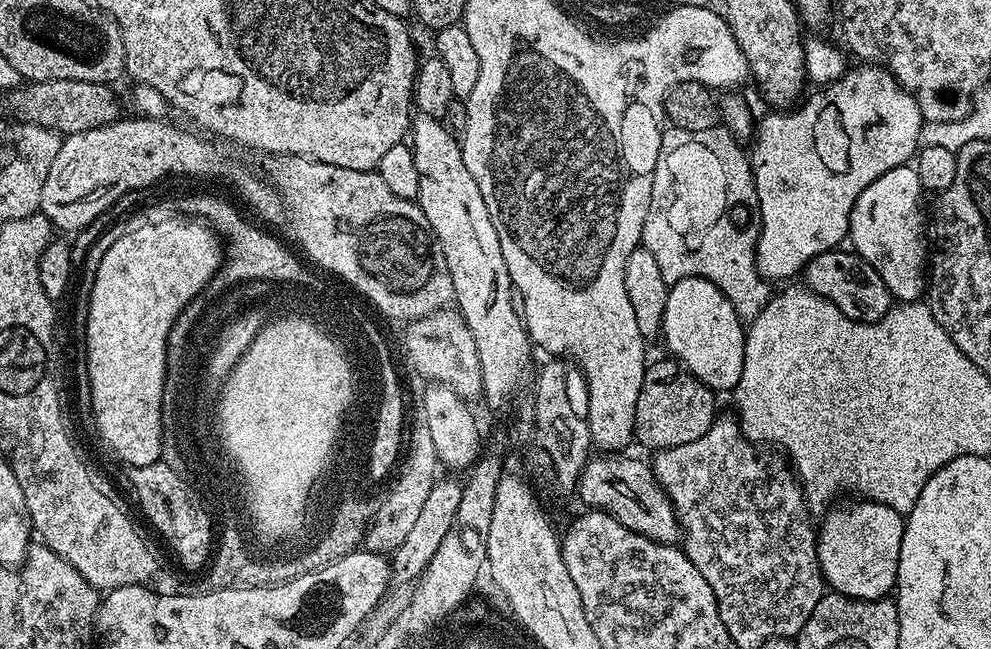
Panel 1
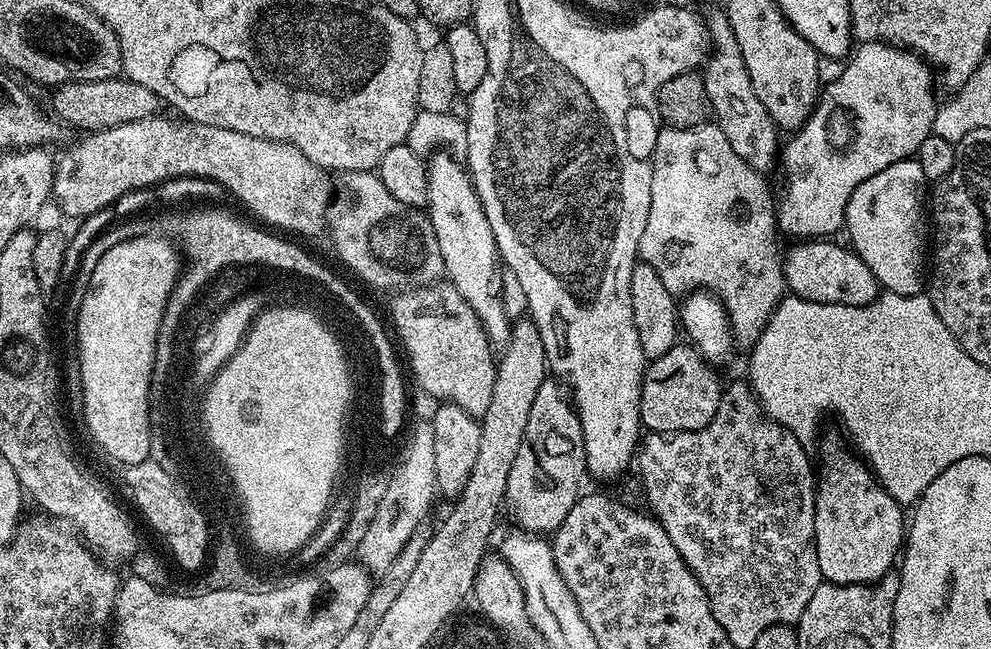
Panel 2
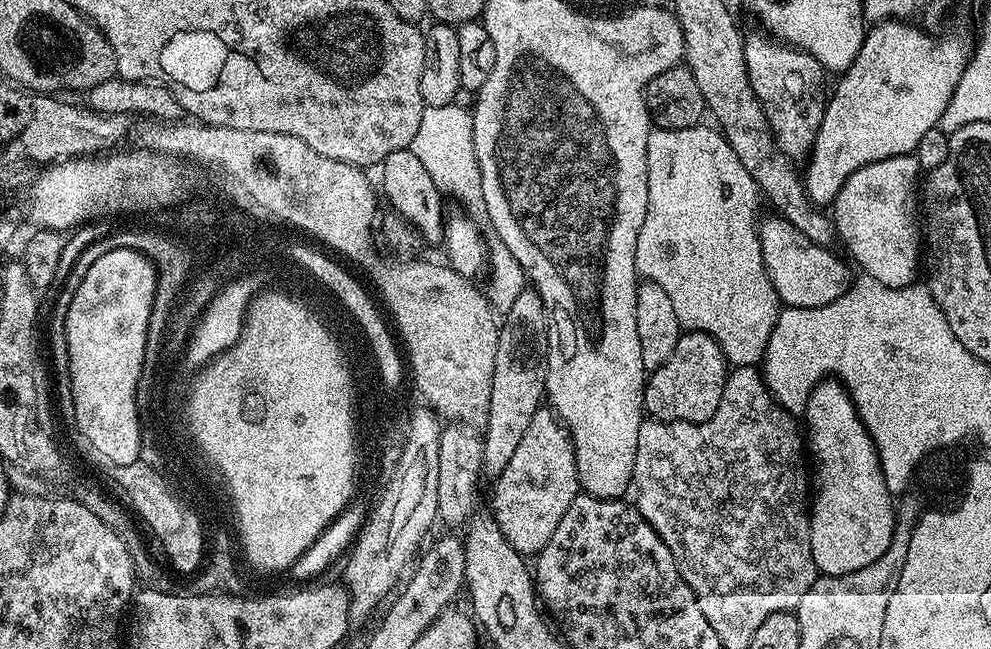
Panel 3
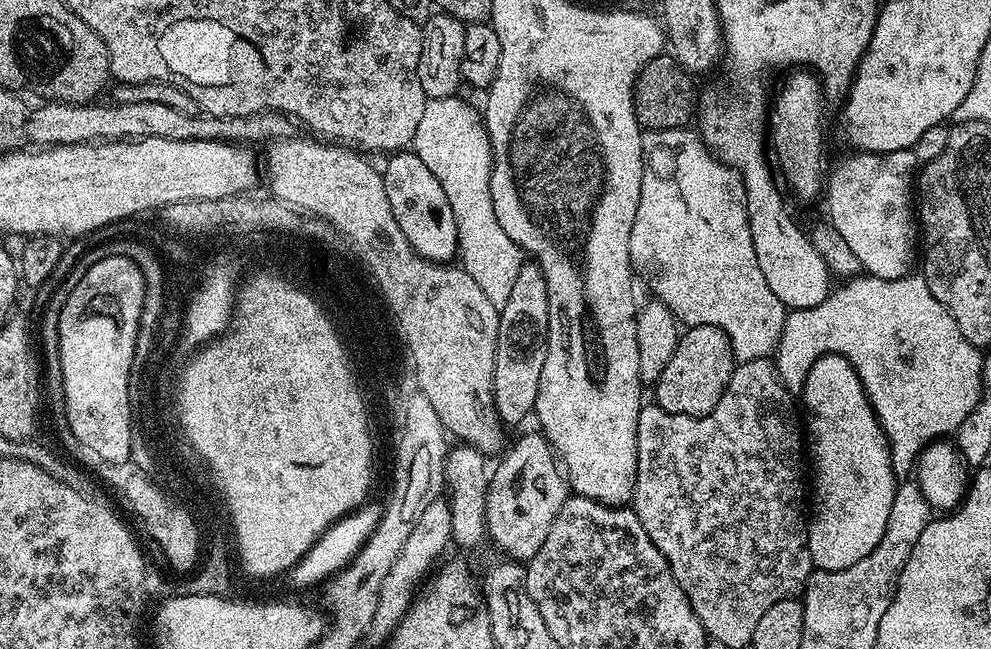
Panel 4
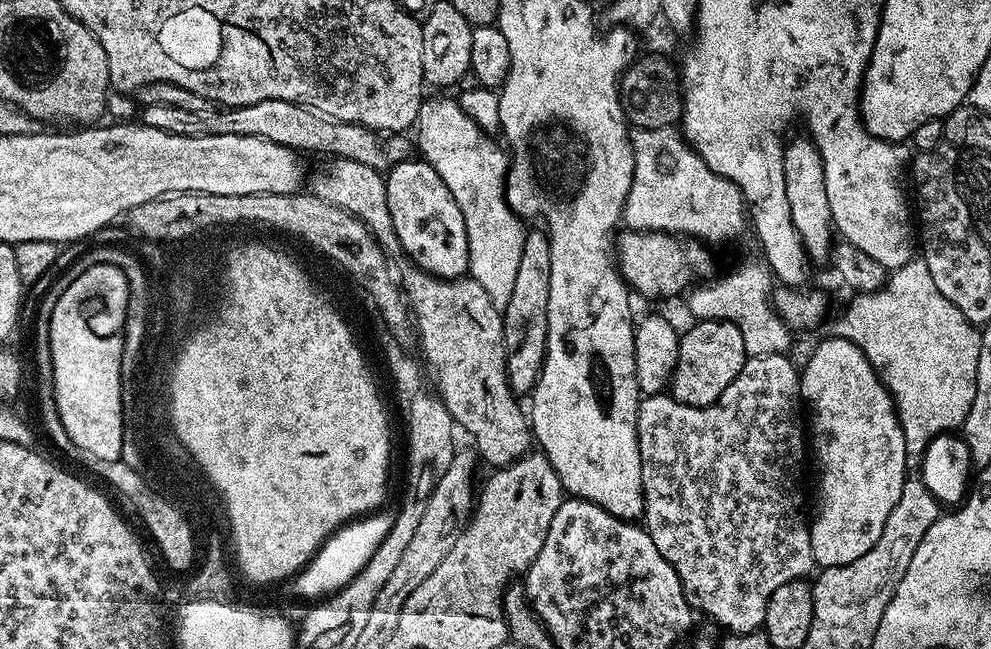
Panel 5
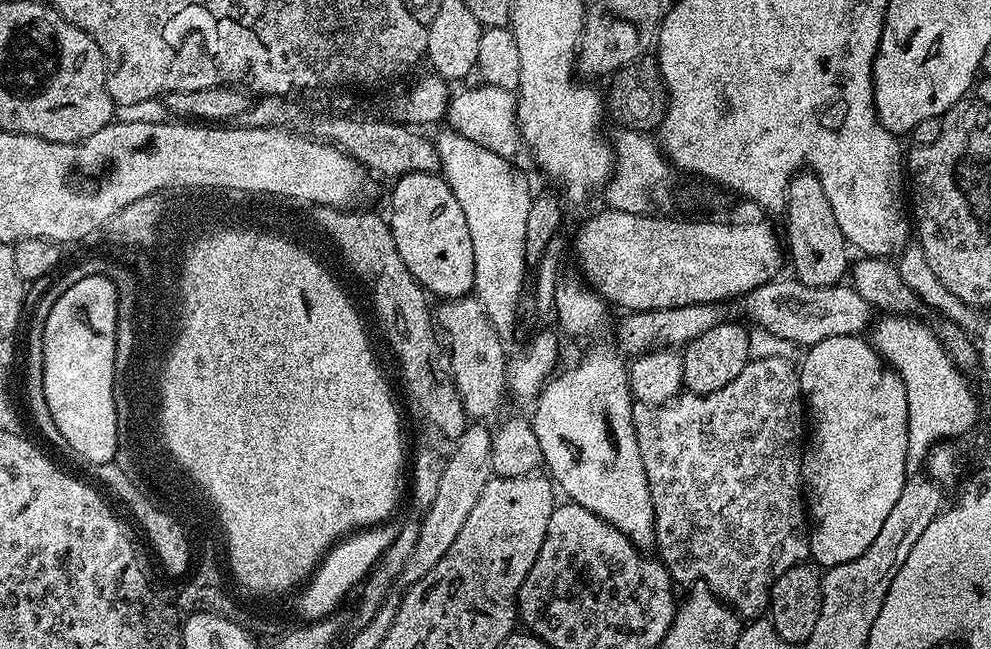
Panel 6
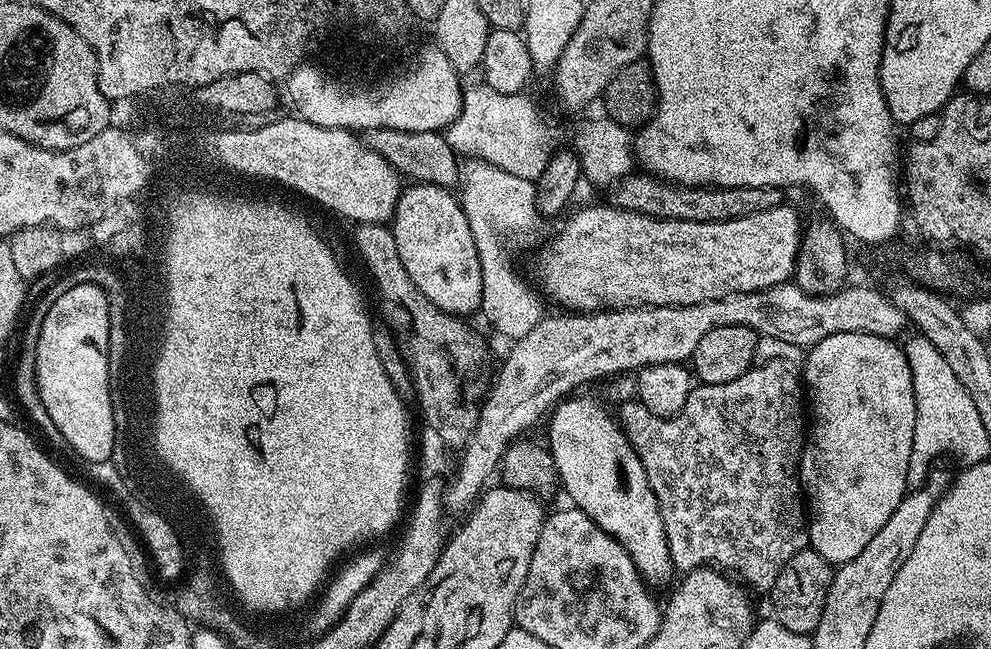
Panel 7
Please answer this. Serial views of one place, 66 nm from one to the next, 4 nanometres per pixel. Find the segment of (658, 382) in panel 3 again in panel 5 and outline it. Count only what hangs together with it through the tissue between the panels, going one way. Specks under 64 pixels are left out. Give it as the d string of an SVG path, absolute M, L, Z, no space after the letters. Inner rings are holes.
M730 318L700 320L693 328L683 329L678 346L678 362L670 385L670 395L686 406L705 408L718 398L722 390L738 378L742 366L748 360L746 342L742 342L742 330Z

